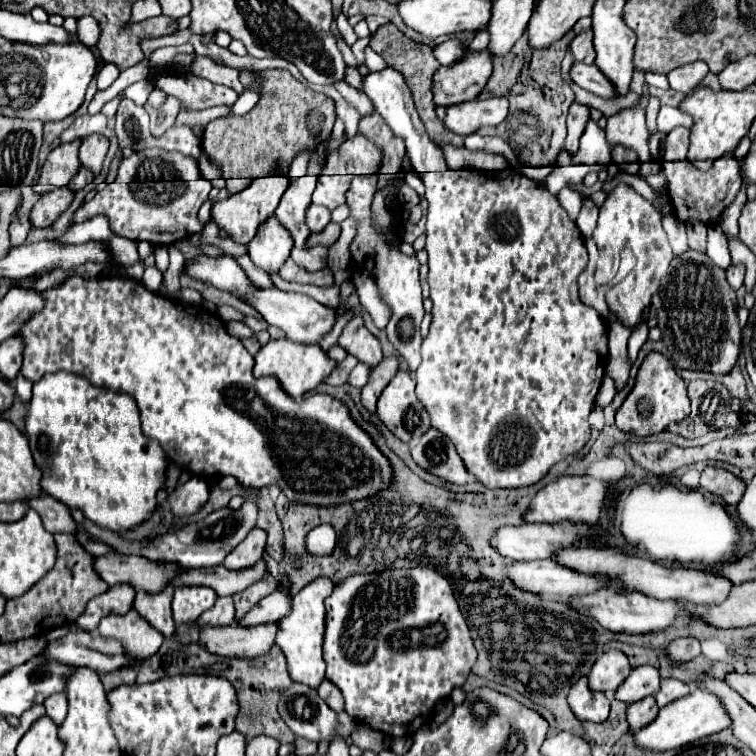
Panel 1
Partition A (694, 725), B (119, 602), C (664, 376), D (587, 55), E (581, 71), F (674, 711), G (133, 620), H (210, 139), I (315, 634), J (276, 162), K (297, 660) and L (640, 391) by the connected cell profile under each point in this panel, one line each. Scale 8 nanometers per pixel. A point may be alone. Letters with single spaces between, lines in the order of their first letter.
A F
B
C L
D
E
G
H J
I K

